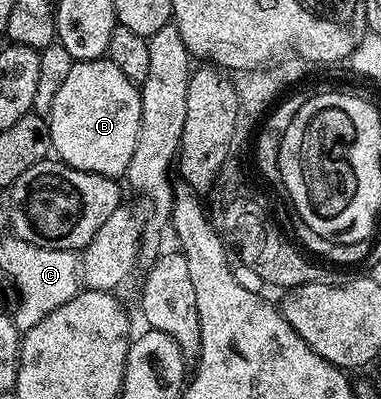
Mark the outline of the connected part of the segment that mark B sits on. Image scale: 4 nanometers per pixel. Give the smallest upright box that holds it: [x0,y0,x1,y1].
[48,57,142,179]

